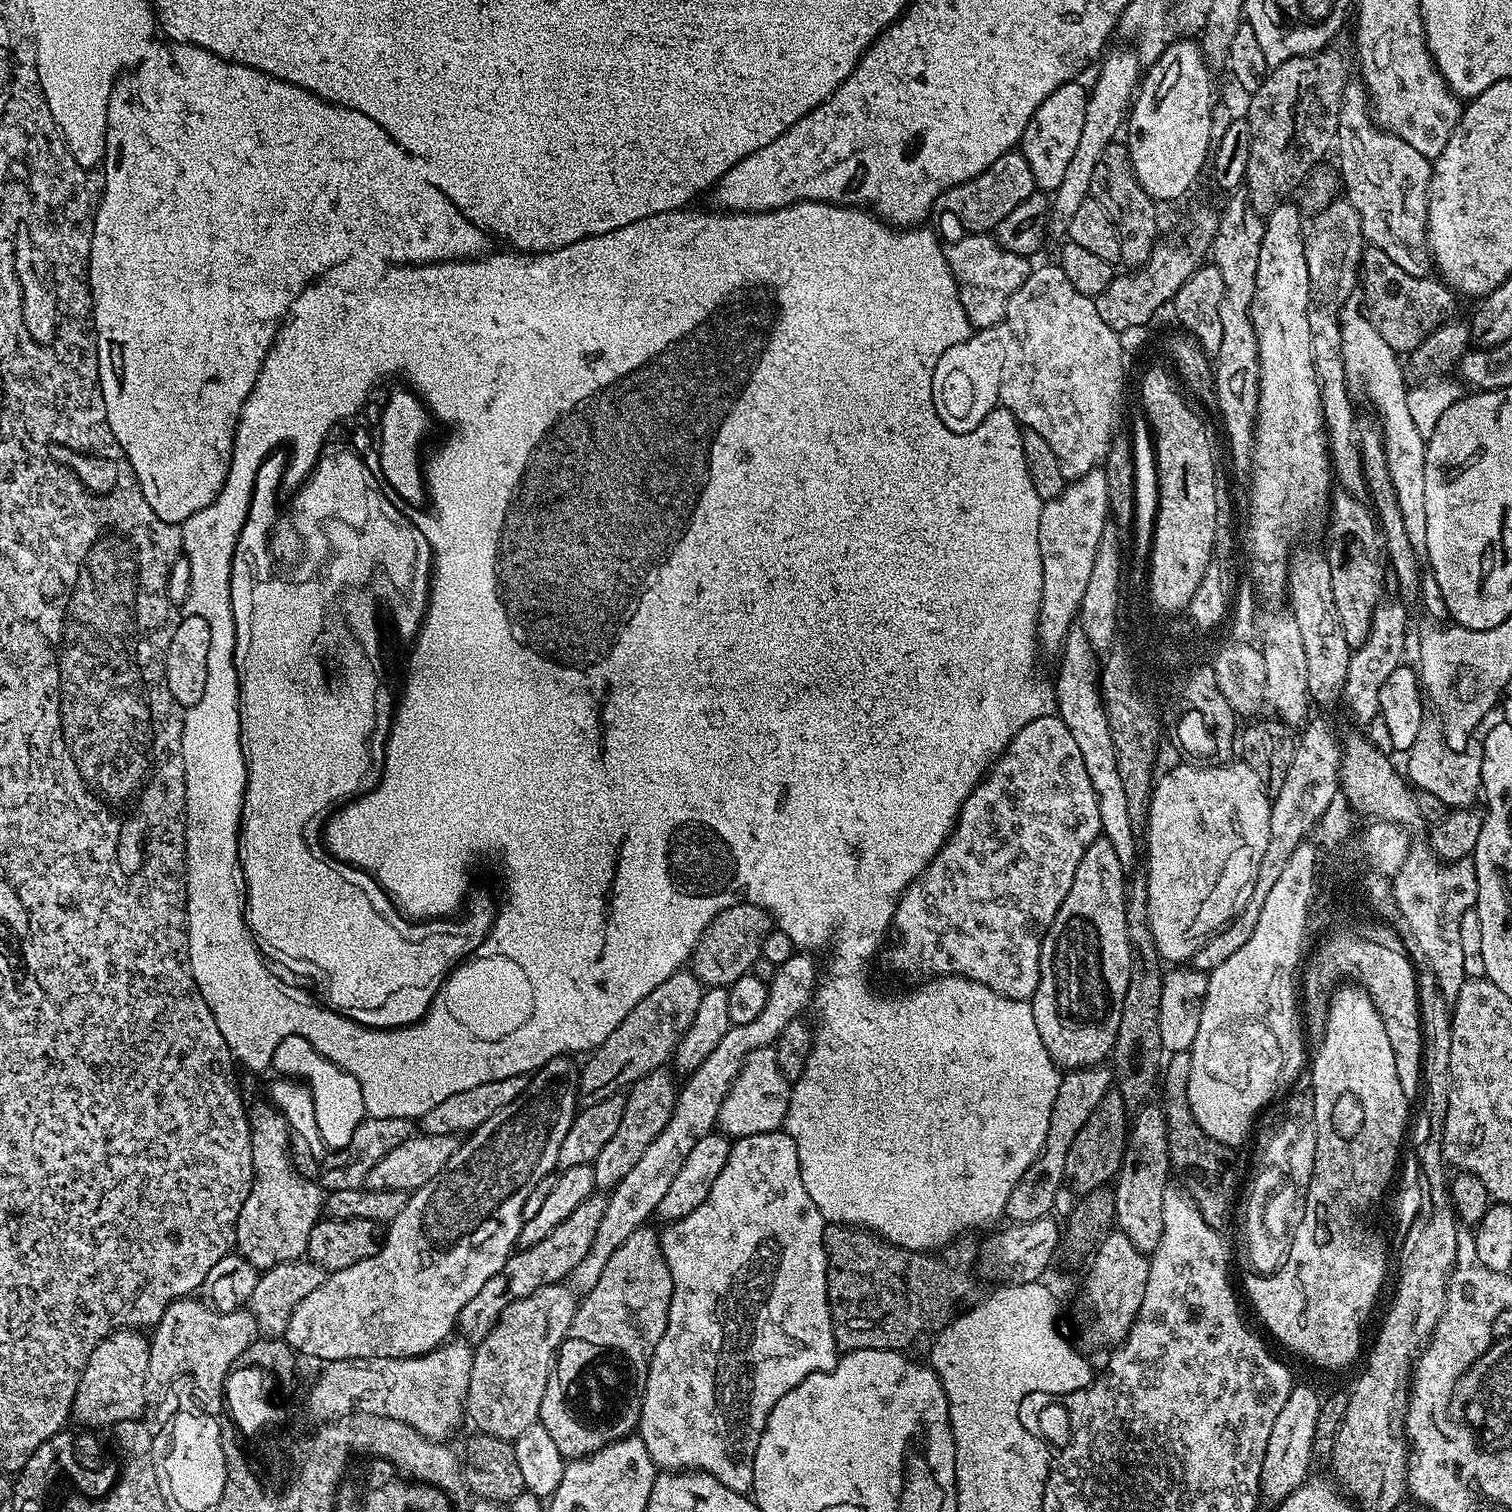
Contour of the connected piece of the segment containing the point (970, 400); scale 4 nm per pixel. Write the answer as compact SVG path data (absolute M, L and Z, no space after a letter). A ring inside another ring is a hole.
M1004 320L973 331L966 342L950 346L932 371L932 401L938 418L958 432L974 430L1004 396ZM956 404L960 409L956 412Z

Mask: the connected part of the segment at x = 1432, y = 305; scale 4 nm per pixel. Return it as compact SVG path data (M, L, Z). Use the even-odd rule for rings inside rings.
M1368 246L1361 251L1358 271L1358 295L1364 317L1378 330L1378 335L1397 354L1410 354L1437 328L1443 328L1457 314L1457 293L1443 280L1431 275L1406 274L1402 266L1394 266L1383 250Z

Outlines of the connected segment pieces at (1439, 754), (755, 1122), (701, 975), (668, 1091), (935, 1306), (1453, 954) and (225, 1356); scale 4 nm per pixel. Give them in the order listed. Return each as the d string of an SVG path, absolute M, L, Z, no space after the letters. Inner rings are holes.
M1421 735L1406 754L1405 775L1414 786L1417 785L1417 789L1434 794L1449 809L1471 807L1477 801L1480 792L1482 746L1483 739L1473 736L1467 740L1461 751L1455 751L1439 737Z
M775 1047L754 1050L744 1061L718 1110L719 1131L729 1138L779 1132L784 1127L791 1097L792 1084L778 1066Z
M735 904L712 920L710 926L704 931L703 938L696 944L690 957L690 970L708 988L727 988L728 985L738 982L738 978L749 975L755 962L761 958L763 943L774 929L774 921L764 908L753 904Z
M668 1070L646 1074L627 1089L624 1096L626 1111L622 1113L622 1123L610 1137L610 1142L606 1142L602 1154L598 1154L598 1158L592 1163L597 1189L615 1188L618 1182L622 1182L622 1178L626 1178L626 1174L630 1174L630 1170L634 1170L634 1165L641 1160L642 1153L649 1148L650 1142L654 1142L654 1138L658 1138L658 1134L666 1130L666 1122L670 1122L670 1114L676 1105L677 1095L678 1084L672 1081Z
M831 1222L824 1225L824 1249L828 1259L828 1305L832 1315L832 1333L836 1339L836 1347L841 1353L857 1352L858 1350L874 1350L875 1348L891 1348L893 1350L907 1349L907 1344L912 1344L923 1332L935 1334L940 1329L946 1327L950 1321L956 1319L962 1312L968 1311L973 1304L977 1303L976 1296L976 1276L972 1273L978 1264L978 1244L972 1240L960 1238L949 1243L939 1254L932 1250L913 1250L910 1248L897 1248L895 1243L880 1239L879 1236L859 1227L847 1224L833 1224Z
M1413 839L1408 845L1408 856L1396 875L1391 877L1391 885L1393 900L1408 927L1408 936L1418 942L1418 950L1422 950L1422 958L1426 958L1426 966L1448 978L1448 984L1456 984L1450 982L1454 978L1465 980L1458 930L1462 914L1476 906L1478 878L1474 862L1470 858L1441 862L1430 854L1427 839Z
M196 1299L173 1300L162 1314L159 1324L155 1325L153 1332L156 1333L151 1333L144 1395L149 1409L166 1403L172 1396L172 1387L175 1384L193 1384L200 1395L199 1407L206 1412L219 1413L218 1410L221 1411L225 1407L224 1384L227 1382L229 1372L233 1370L243 1352L258 1339L258 1325L251 1311L217 1312L203 1299L202 1301Z

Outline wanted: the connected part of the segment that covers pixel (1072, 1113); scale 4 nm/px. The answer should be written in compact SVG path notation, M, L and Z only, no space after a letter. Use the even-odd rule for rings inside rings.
M1111 1067L1073 1068L1065 1071L1060 1078L1058 1098L1054 1098L1054 1106L1050 1114L1050 1130L1046 1134L1044 1149L1040 1158L1032 1163L1022 1174L1018 1186L1010 1194L1004 1207L1004 1216L1018 1224L1029 1224L1038 1218L1049 1215L1056 1204L1056 1195L1060 1192L1060 1183L1065 1183L1066 1154L1070 1154L1070 1142L1082 1130L1086 1118L1094 1114L1094 1106L1102 1102L1102 1098L1113 1087L1114 1072Z

